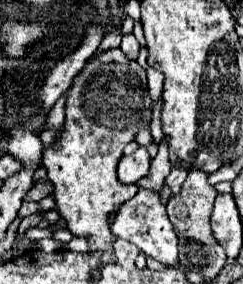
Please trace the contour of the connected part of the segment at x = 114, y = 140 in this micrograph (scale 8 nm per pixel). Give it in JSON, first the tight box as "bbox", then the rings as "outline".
{"bbox":[42,47,152,263],"outline":[[[120,47],[102,51],[100,55],[92,57],[86,63],[86,67],[82,67],[82,71],[74,77],[72,87],[66,91],[64,111],[66,111],[64,129],[54,139],[54,143],[44,149],[44,159],[42,159],[42,165],[48,171],[48,179],[54,185],[54,201],[58,205],[56,209],[60,217],[68,221],[68,229],[74,235],[84,235],[92,239],[88,251],[104,251],[102,263],[114,263],[112,241],[116,237],[110,231],[108,213],[116,205],[132,199],[138,191],[138,187],[124,187],[124,183],[116,179],[116,167],[124,155],[124,147],[136,139],[136,133],[144,129],[152,117],[152,99],[146,85],[144,67],[140,67],[134,59],[128,59]]]}

